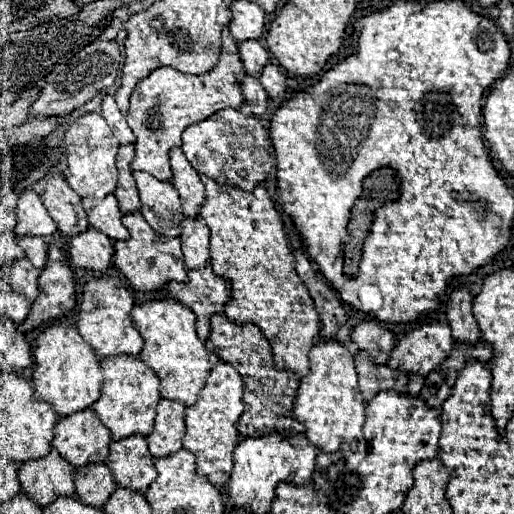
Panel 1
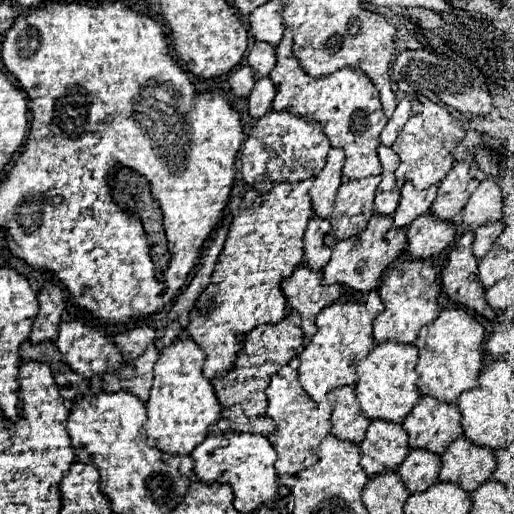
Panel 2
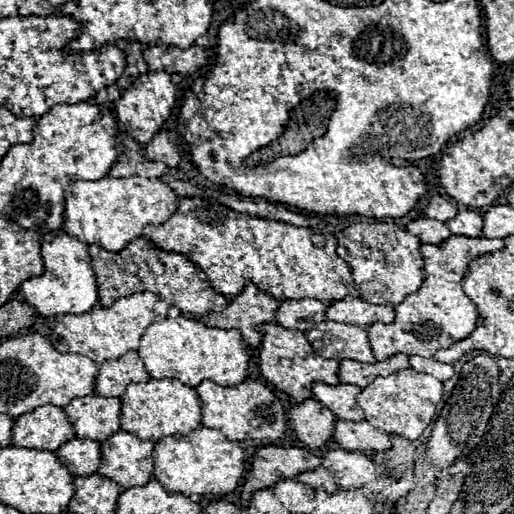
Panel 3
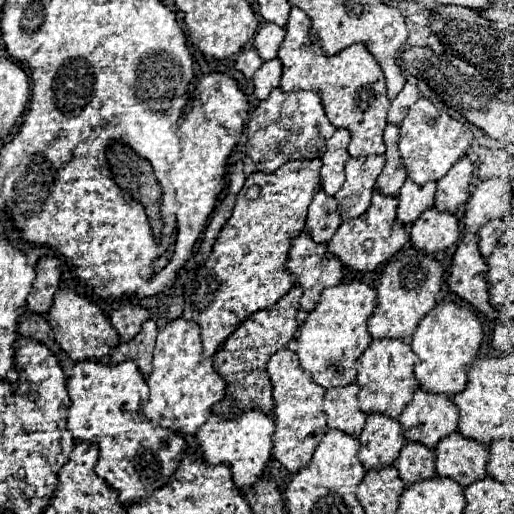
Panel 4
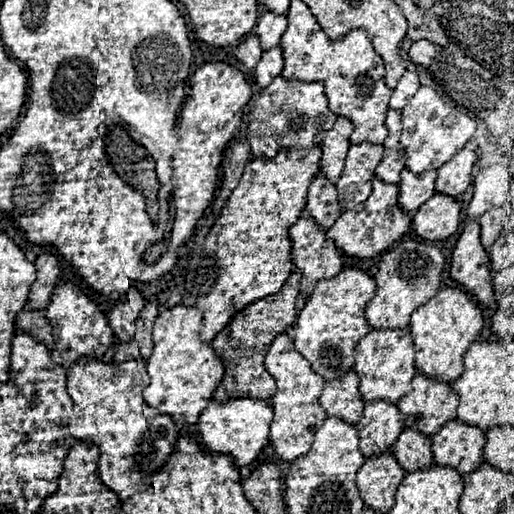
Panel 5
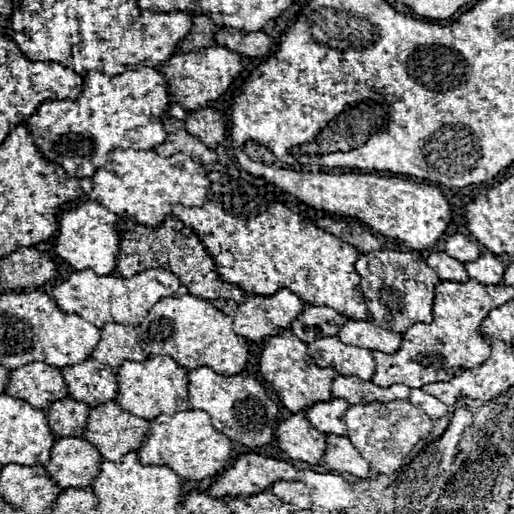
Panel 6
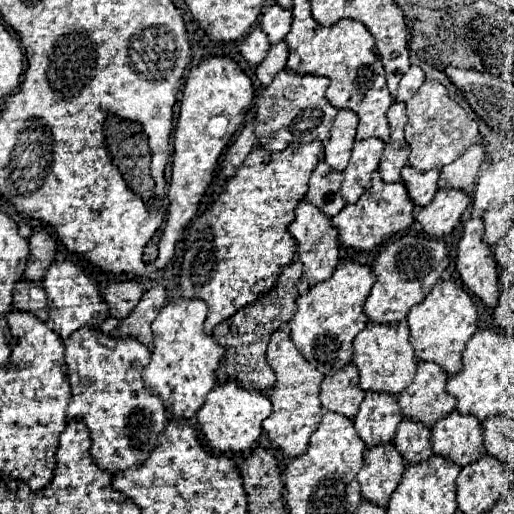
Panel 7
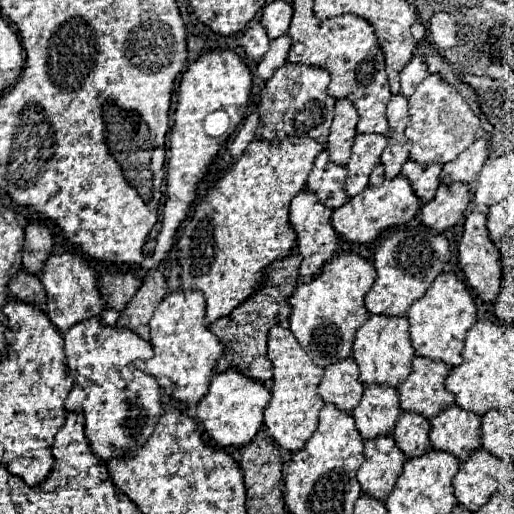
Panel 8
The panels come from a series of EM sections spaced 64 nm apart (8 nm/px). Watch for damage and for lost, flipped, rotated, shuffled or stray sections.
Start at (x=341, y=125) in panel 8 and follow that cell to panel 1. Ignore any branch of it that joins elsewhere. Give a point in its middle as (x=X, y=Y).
(x=185, y=179)

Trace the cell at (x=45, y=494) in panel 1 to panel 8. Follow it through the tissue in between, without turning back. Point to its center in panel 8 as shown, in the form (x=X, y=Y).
(x=454, y=430)

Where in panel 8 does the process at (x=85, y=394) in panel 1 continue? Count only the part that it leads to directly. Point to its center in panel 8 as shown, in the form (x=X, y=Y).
(x=439, y=321)

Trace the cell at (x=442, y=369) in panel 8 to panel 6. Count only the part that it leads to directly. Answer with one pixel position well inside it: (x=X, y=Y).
(x=114, y=432)

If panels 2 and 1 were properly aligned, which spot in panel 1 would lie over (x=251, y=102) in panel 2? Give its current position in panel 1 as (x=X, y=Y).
(x=260, y=94)

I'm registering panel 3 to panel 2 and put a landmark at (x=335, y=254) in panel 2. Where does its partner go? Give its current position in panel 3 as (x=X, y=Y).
(x=284, y=333)

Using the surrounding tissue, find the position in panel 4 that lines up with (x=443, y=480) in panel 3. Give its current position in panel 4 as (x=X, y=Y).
(x=513, y=120)

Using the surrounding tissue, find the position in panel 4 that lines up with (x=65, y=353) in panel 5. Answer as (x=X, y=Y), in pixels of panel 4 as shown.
(x=64, y=347)

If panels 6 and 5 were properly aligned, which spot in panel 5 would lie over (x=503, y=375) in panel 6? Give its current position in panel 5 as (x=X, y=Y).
(x=379, y=8)

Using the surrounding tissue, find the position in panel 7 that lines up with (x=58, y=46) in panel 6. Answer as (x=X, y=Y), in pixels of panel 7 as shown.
(x=42, y=451)

